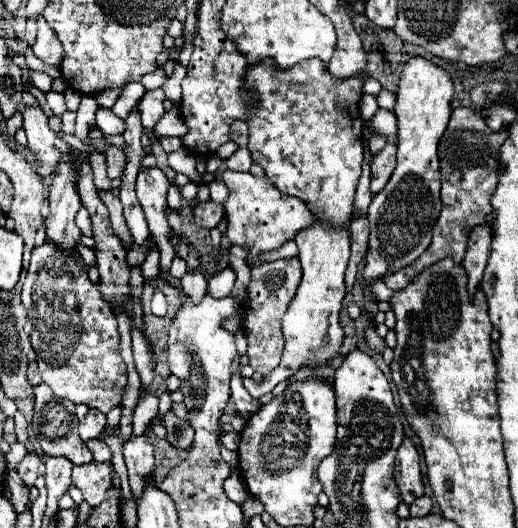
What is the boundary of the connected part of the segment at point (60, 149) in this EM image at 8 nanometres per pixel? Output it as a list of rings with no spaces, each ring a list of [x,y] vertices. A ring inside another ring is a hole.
[[[27,106],[23,112],[23,128],[27,132],[29,150],[49,172],[57,170],[65,156],[73,156],[73,148],[59,140],[55,132],[51,132],[47,126],[47,114],[39,106]]]

